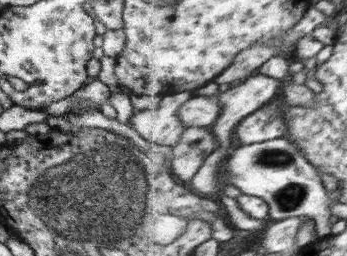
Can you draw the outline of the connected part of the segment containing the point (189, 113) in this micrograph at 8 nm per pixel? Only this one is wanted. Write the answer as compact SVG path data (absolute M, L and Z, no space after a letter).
M192 98L188 99L178 110L178 117L186 123L187 127L207 127L211 128L216 118L222 114L222 103L218 98Z

